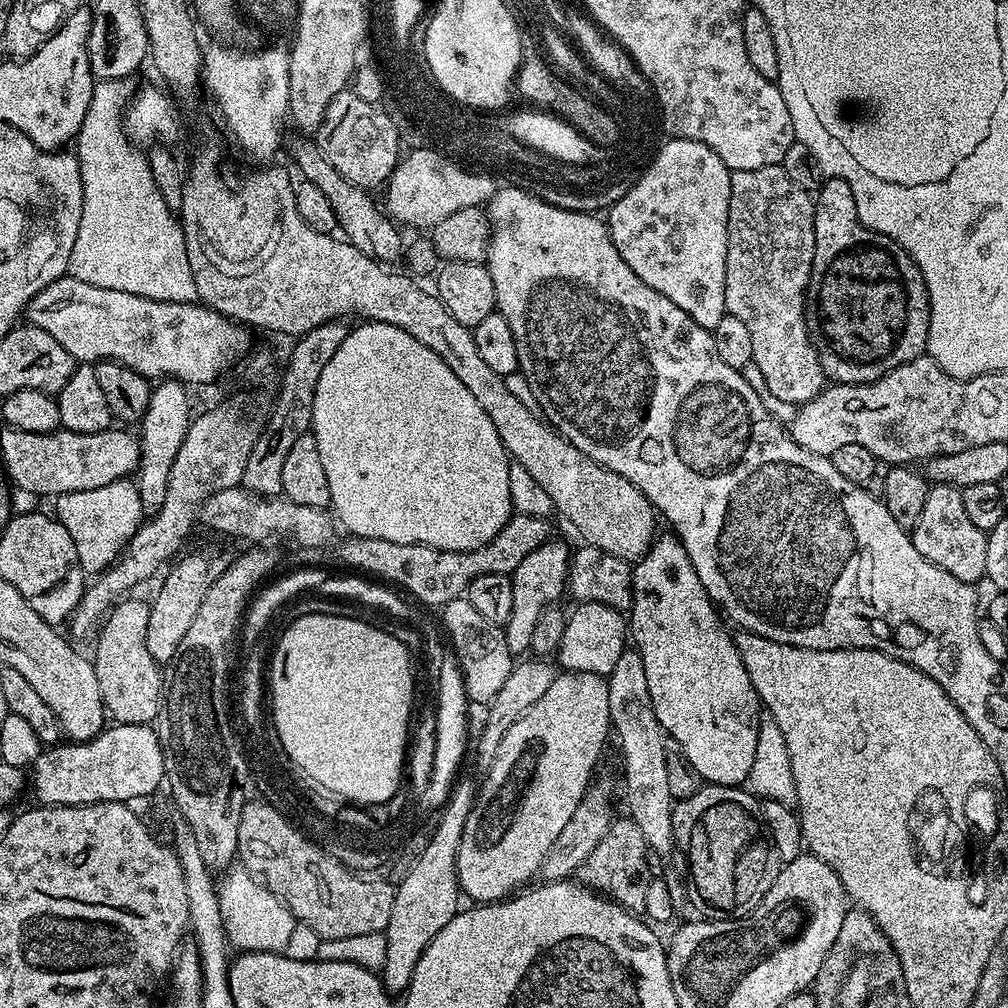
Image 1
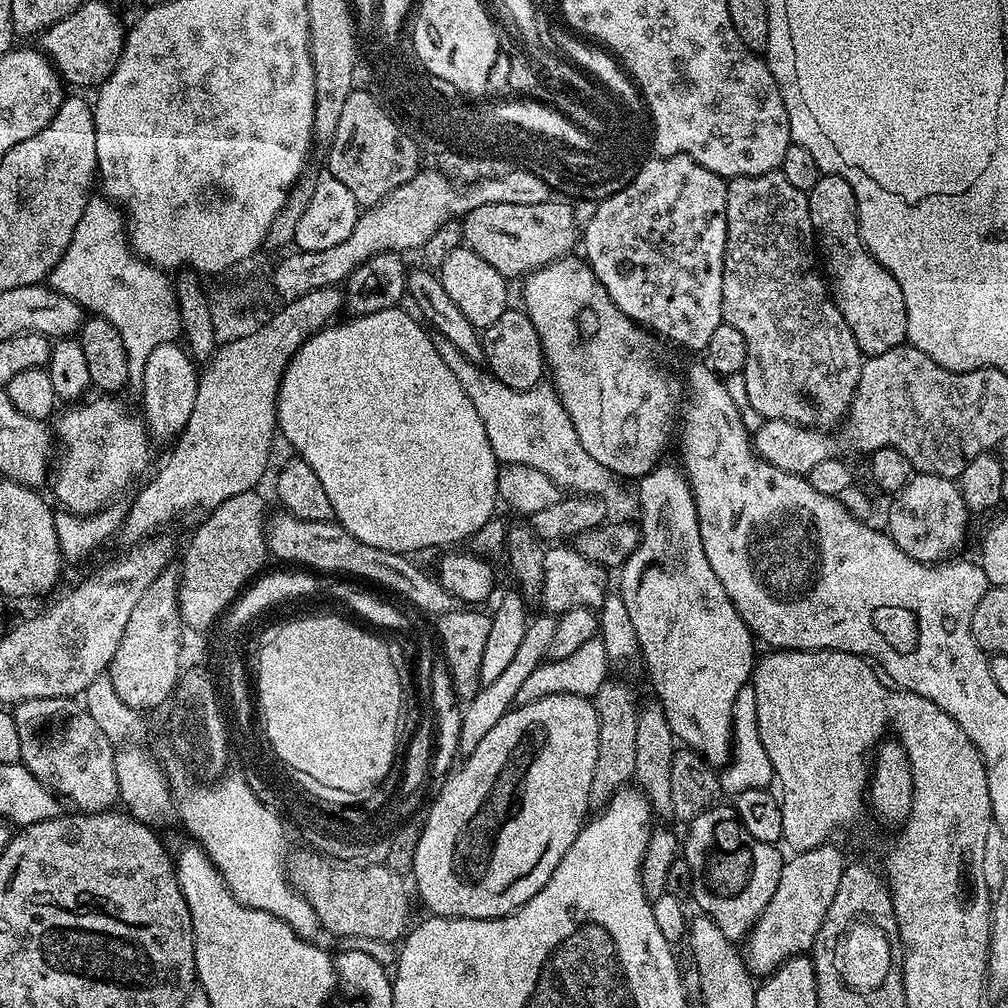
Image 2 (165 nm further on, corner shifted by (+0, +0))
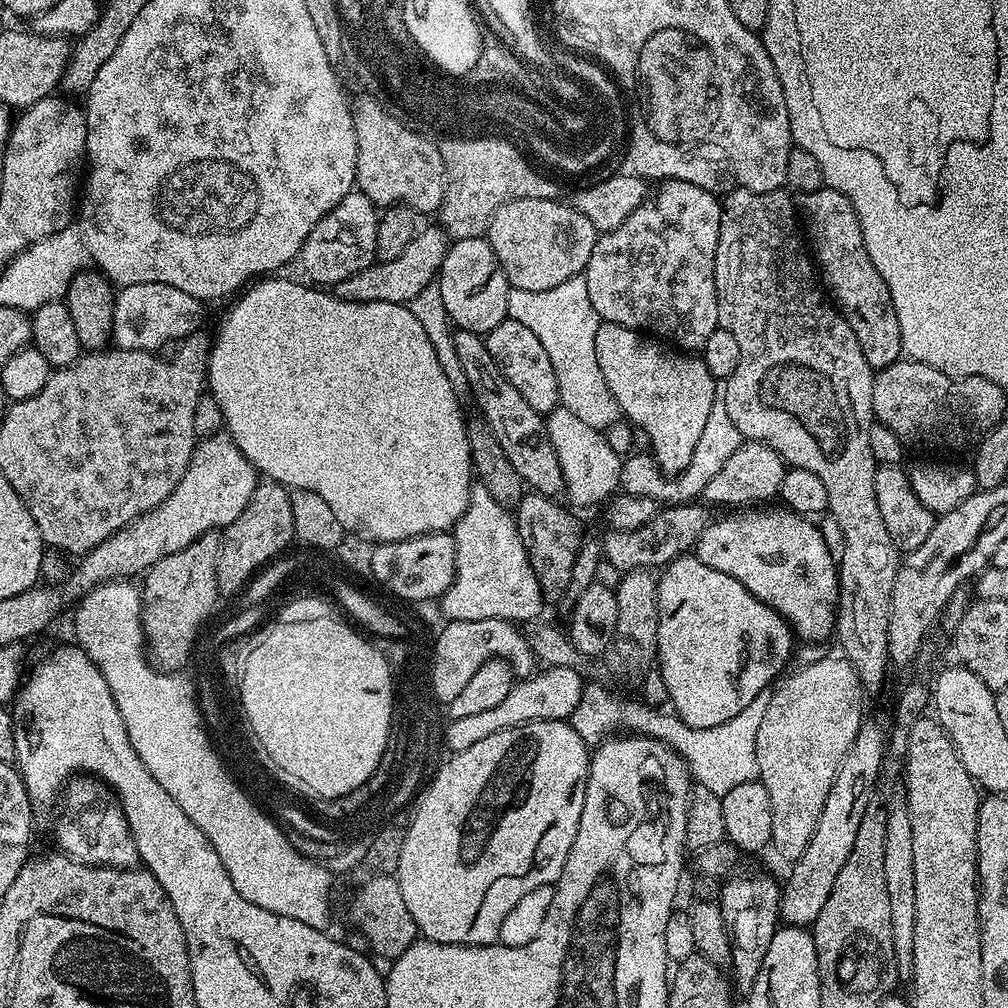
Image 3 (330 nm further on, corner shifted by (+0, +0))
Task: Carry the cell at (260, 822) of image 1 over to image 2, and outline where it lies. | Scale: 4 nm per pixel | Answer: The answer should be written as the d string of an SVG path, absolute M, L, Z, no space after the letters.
M303 851L291 853L290 863L287 865L288 879L292 881L292 887L306 898L306 902L314 906L320 927L332 931L338 937L353 935L396 942L405 935L409 927L408 884L400 887L399 879L384 869L340 871L339 867L332 868L331 860L320 853Z

